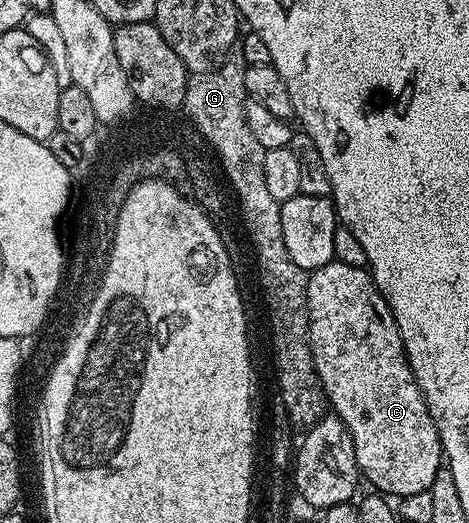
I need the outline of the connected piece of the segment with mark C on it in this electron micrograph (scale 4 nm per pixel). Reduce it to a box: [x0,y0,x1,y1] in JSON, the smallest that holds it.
[307,259,444,498]

